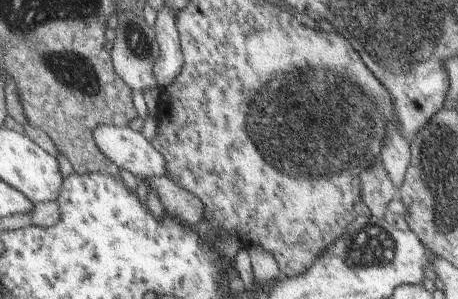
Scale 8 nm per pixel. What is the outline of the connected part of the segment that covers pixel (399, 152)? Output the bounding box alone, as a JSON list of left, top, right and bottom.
[380,121,410,188]

